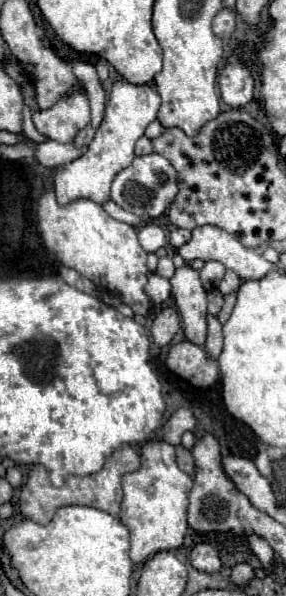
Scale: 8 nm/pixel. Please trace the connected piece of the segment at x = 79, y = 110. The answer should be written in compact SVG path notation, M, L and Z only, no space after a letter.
M79 87L59 97L49 109L33 111L35 127L53 141L71 143L75 133L89 125L89 99Z

